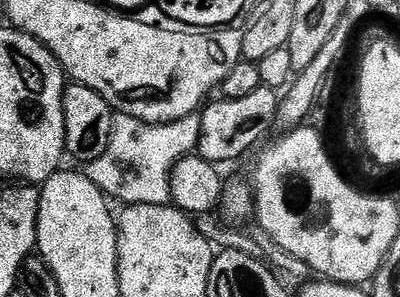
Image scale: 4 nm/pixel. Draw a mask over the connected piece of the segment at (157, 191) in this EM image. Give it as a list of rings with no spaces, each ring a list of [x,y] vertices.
[[[117,114],[112,120],[112,136],[106,153],[87,164],[86,174],[109,200],[117,199],[120,205],[165,205],[172,198],[170,181],[174,165],[199,146],[199,114],[173,123],[143,123],[129,115]]]

